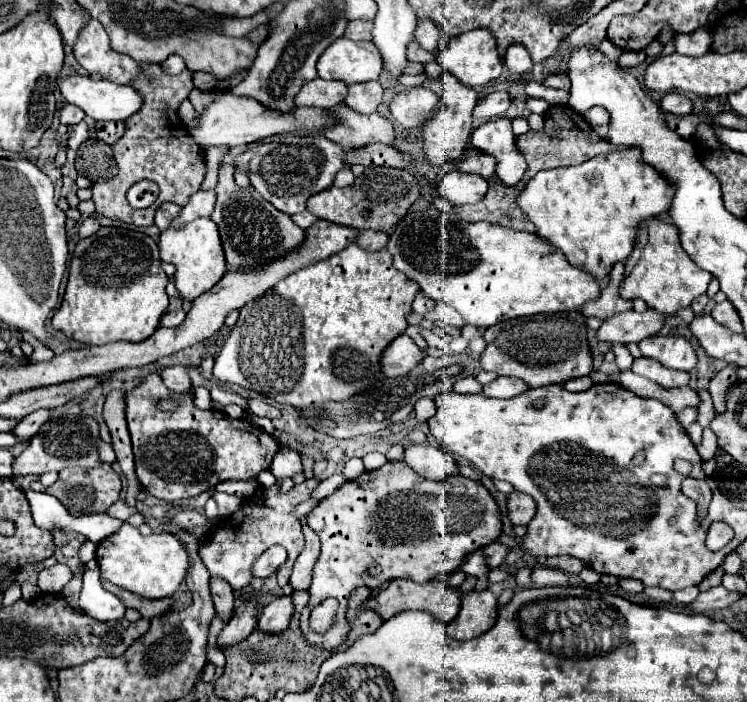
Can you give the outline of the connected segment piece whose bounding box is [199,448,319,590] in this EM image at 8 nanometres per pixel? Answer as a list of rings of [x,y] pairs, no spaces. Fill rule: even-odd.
[[[291,448],[277,450],[275,460],[271,462],[271,472],[277,478],[277,484],[269,486],[269,488],[263,488],[259,500],[243,500],[241,508],[235,514],[231,514],[227,518],[219,518],[211,536],[201,544],[201,550],[199,550],[199,556],[205,562],[211,576],[225,578],[231,584],[233,590],[249,586],[249,582],[253,578],[251,576],[253,560],[257,560],[269,546],[279,544],[287,550],[287,562],[281,566],[281,570],[283,570],[283,580],[289,580],[295,558],[299,556],[299,552],[305,546],[305,538],[303,538],[303,532],[301,532],[301,524],[295,516],[295,508],[301,502],[311,498],[311,492],[317,488],[319,482],[315,478],[311,478],[311,480],[305,480],[299,486],[293,486],[289,492],[281,494],[279,480],[283,480],[285,476],[293,476],[301,470],[303,470],[301,468],[301,456],[295,450],[291,450]]]

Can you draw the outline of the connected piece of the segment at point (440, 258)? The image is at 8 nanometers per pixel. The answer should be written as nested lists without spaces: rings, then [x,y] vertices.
[[[437,208],[405,214],[405,218],[401,218],[401,222],[391,230],[387,250],[393,254],[395,268],[415,280],[427,298],[447,302],[467,324],[477,328],[489,328],[501,320],[539,312],[581,312],[585,302],[601,296],[597,278],[583,272],[579,266],[569,264],[561,250],[553,250],[553,246],[543,238],[537,238],[537,234],[509,230],[489,222],[463,222],[453,214],[439,212]]]

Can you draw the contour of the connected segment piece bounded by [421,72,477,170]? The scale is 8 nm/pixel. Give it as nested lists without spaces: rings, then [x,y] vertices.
[[[445,72],[441,82],[443,82],[443,90],[445,90],[443,102],[445,102],[447,112],[437,112],[437,118],[431,118],[421,128],[421,140],[423,140],[421,150],[423,150],[425,158],[439,170],[445,168],[447,164],[453,164],[453,162],[467,158],[471,154],[467,138],[471,134],[471,110],[477,104],[477,92],[473,88],[457,82],[457,78],[453,78],[449,72]]]

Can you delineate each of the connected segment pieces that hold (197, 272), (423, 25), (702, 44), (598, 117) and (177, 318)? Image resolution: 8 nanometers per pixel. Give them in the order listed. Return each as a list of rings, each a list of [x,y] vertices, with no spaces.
[[[197,218],[189,226],[179,230],[169,228],[159,238],[161,260],[175,266],[175,286],[183,300],[193,302],[207,290],[211,290],[225,276],[225,252],[217,232],[217,224],[211,218]]]
[[[417,18],[415,38],[417,40],[427,40],[427,50],[437,48],[439,36],[441,36],[441,30],[439,30],[439,26],[431,18]]]
[[[699,28],[691,34],[675,34],[673,36],[675,42],[675,52],[677,54],[685,54],[685,56],[703,56],[711,50],[713,44],[713,36],[707,28]]]
[[[601,106],[589,108],[583,116],[587,118],[587,122],[589,122],[591,126],[601,126],[601,124],[607,126],[607,124],[609,124],[609,112],[607,112],[605,108],[601,108]]]
[[[179,310],[179,312],[165,312],[163,318],[161,318],[161,326],[175,328],[175,326],[179,326],[183,320],[185,320],[185,312],[183,312],[183,310]]]

